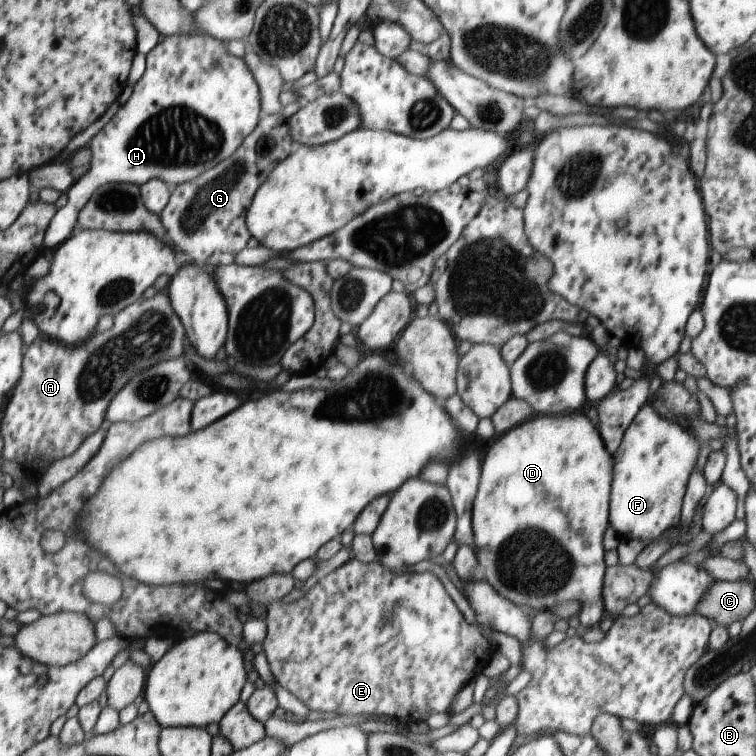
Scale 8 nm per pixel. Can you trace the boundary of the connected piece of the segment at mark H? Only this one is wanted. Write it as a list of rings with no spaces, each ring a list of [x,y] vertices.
[[[205,33],[175,34],[175,36],[164,37],[163,40],[147,54],[147,68],[145,74],[134,86],[130,98],[119,108],[118,112],[110,121],[89,140],[88,145],[93,151],[91,168],[68,190],[66,194],[68,198],[67,204],[57,211],[56,216],[53,217],[51,224],[48,226],[48,232],[44,238],[44,249],[54,252],[58,246],[65,244],[65,242],[73,236],[73,233],[76,232],[79,227],[79,213],[84,209],[85,204],[91,200],[93,194],[95,194],[101,186],[108,185],[109,182],[127,182],[141,186],[153,179],[161,179],[174,188],[183,182],[196,180],[199,176],[202,176],[205,170],[211,170],[212,168],[215,168],[215,166],[220,165],[224,160],[231,158],[233,154],[240,150],[241,145],[244,144],[245,138],[260,124],[262,105],[260,83],[257,82],[256,76],[253,74],[251,68],[249,68],[244,57],[237,57],[227,52],[226,43]]]

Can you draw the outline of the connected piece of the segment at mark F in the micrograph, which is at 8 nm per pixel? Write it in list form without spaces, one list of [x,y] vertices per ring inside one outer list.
[[[645,403],[629,426],[624,430],[621,442],[615,452],[617,454],[617,478],[613,478],[613,506],[609,506],[609,522],[613,522],[613,530],[620,539],[653,540],[661,536],[669,526],[677,524],[681,498],[687,492],[688,480],[699,454],[698,440],[691,434],[689,428],[679,426]]]

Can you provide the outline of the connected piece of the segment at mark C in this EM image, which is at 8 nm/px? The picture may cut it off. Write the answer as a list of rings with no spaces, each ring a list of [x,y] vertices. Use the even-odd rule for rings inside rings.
[[[753,579],[716,581],[696,606],[695,614],[710,618],[719,626],[741,622],[755,606]]]

